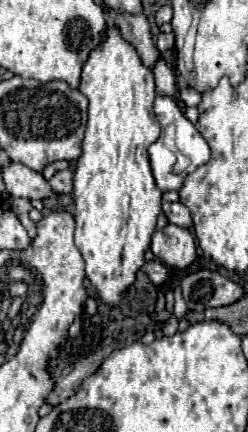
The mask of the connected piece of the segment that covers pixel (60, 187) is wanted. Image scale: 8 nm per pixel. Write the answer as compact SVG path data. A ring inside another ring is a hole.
M69 168L61 170L57 172L57 176L49 180L49 184L57 194L71 194L73 192L73 172Z

